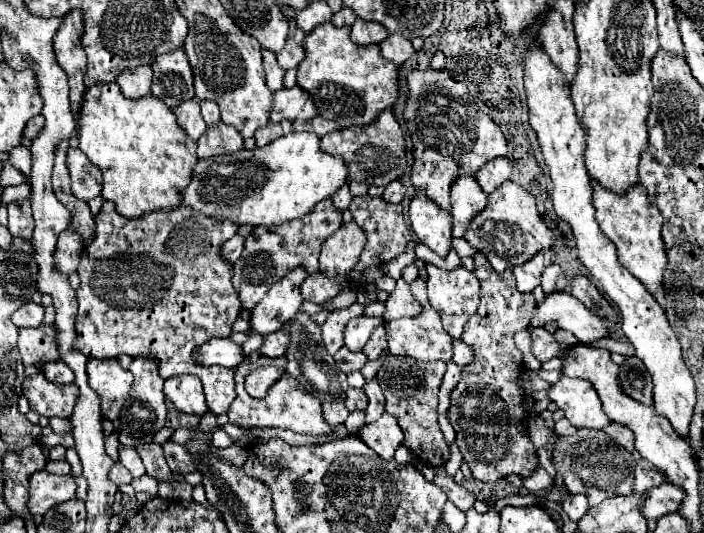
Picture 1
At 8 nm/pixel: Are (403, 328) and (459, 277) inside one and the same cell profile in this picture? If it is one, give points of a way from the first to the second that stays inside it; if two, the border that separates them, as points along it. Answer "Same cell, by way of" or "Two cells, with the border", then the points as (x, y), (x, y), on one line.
Two cells, with the border (426, 280), (426, 293), (428, 294), (429, 302), (440, 314), (443, 328), (452, 339)

